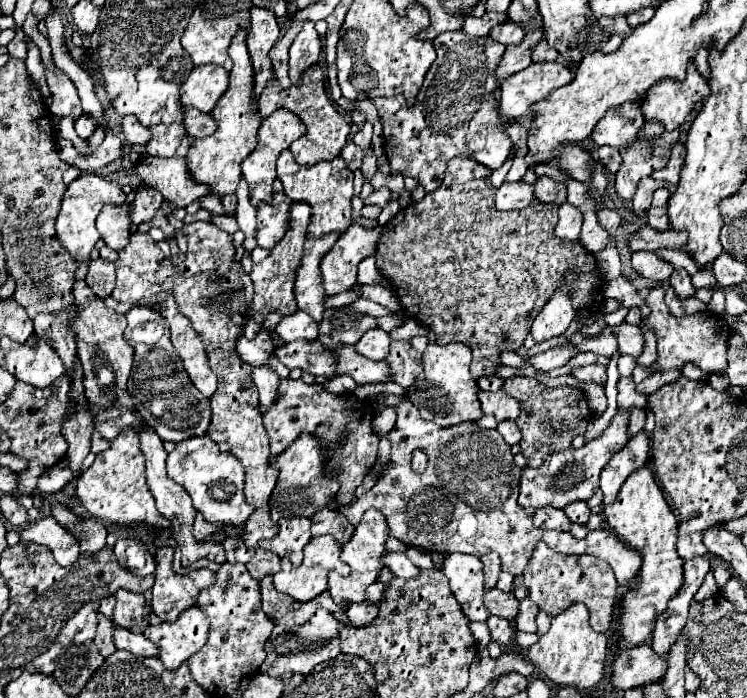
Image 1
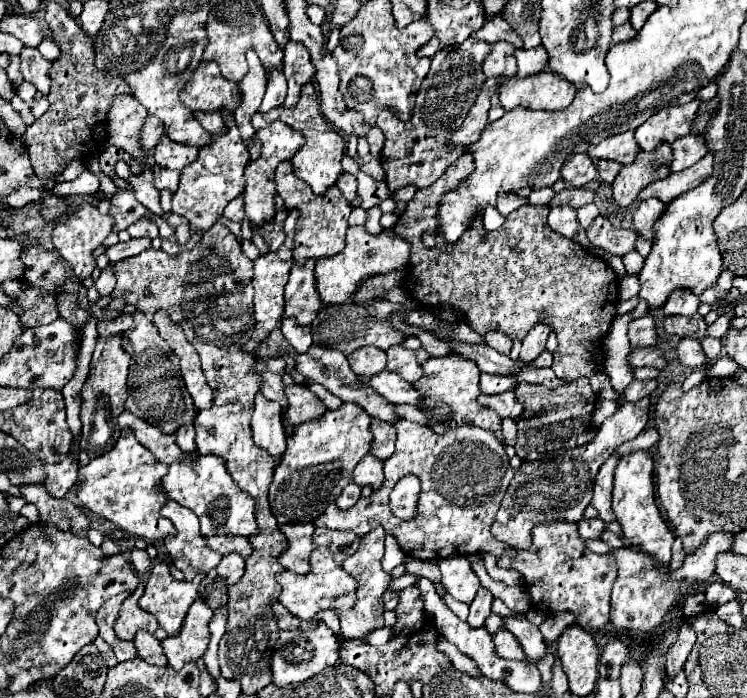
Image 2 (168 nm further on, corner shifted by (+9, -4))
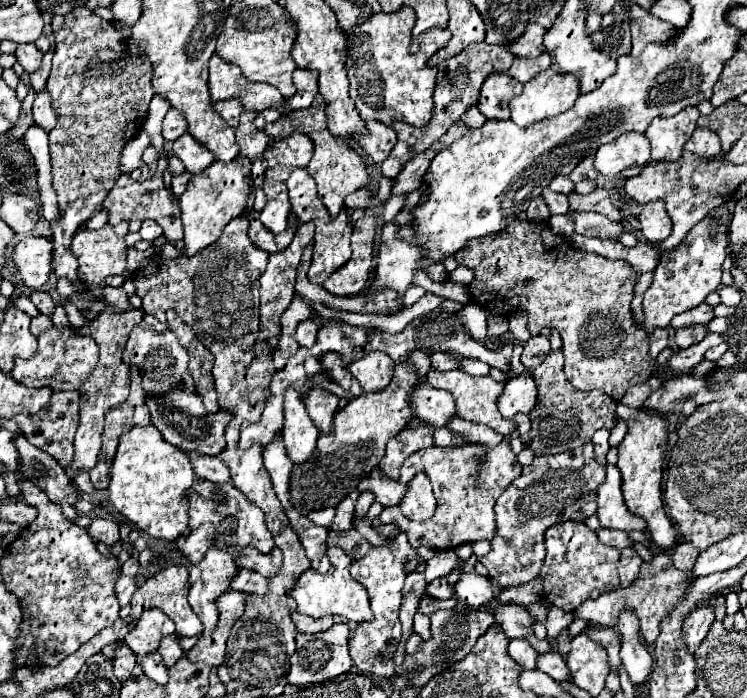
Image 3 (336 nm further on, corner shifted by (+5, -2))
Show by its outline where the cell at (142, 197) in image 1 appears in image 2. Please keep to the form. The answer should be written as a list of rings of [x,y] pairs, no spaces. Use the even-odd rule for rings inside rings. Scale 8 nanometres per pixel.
[[[140,218],[134,226],[128,228],[128,234],[130,234],[132,238],[142,238],[142,236],[146,236],[146,238],[156,238],[156,236],[158,236],[158,226],[156,226],[154,220],[150,220],[150,218]]]

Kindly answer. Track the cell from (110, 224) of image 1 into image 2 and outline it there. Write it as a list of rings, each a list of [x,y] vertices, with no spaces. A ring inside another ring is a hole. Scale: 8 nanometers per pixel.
[[[118,190],[116,196],[114,196],[114,200],[120,200],[120,204],[116,204],[114,214],[112,214],[112,218],[114,218],[114,228],[112,228],[112,232],[122,232],[122,230],[126,230],[130,224],[134,224],[134,222],[136,222],[138,218],[142,218],[142,216],[152,218],[152,212],[136,200],[134,192]]]

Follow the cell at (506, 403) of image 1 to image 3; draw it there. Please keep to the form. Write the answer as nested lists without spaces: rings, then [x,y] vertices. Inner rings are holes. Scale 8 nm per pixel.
[[[524,372],[506,384],[502,396],[498,398],[498,408],[504,418],[512,418],[518,412],[530,414],[536,406],[536,396],[538,396],[536,382],[532,374]]]

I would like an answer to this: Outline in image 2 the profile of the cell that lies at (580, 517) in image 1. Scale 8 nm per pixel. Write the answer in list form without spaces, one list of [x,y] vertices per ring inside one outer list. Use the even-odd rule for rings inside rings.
[[[582,518],[576,522],[580,538],[600,538],[600,532],[604,530],[604,522],[600,518]]]

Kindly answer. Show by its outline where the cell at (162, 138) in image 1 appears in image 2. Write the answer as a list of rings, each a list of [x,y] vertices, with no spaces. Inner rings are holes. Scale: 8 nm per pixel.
[[[168,136],[160,138],[160,144],[154,148],[154,160],[158,166],[168,170],[182,170],[186,164],[194,162],[198,148],[190,148],[188,144],[176,144]]]

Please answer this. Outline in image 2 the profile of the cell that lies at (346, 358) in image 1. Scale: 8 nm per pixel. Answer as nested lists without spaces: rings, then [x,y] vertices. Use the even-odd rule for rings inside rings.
[[[382,370],[378,372],[378,376],[372,376],[368,380],[364,380],[364,376],[358,376],[358,380],[362,380],[366,388],[376,390],[392,404],[414,404],[414,406],[420,404],[420,394],[412,388],[412,384],[396,376],[396,372]]]

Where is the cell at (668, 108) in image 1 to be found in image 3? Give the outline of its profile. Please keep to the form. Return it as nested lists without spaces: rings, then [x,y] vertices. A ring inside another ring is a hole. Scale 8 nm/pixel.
[[[688,106],[676,116],[654,118],[646,130],[646,138],[652,146],[654,162],[674,162],[682,156],[684,144],[696,128],[700,112],[696,106]]]

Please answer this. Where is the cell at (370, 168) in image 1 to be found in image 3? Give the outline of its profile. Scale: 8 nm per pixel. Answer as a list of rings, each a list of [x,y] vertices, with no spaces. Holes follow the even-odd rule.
[[[404,6],[394,14],[372,14],[364,24],[352,28],[346,40],[350,96],[364,122],[378,120],[382,124],[392,124],[400,120],[418,128],[430,122],[434,114],[432,94],[436,88],[436,68],[428,68],[426,64],[434,52],[450,42],[452,34],[448,28],[430,28],[414,36],[414,24],[414,10]]]

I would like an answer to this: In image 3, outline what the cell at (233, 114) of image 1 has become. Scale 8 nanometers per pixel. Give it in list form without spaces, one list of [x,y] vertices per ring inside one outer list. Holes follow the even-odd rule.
[[[236,158],[232,162],[214,162],[204,172],[190,178],[186,192],[180,196],[180,208],[182,208],[182,226],[184,226],[184,242],[186,250],[184,254],[196,256],[200,250],[216,242],[220,238],[224,226],[238,218],[246,208],[246,198],[252,190],[250,178],[250,162],[246,158]]]

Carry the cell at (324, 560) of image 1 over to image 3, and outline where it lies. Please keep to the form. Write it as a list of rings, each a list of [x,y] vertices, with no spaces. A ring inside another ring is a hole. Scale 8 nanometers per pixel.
[[[328,548],[328,558],[334,564],[332,574],[320,574],[316,570],[306,570],[298,578],[298,582],[292,590],[292,598],[298,604],[298,612],[312,616],[312,618],[322,618],[322,616],[332,614],[332,616],[344,618],[346,622],[368,622],[368,620],[372,620],[368,594],[366,594],[364,586],[350,576],[352,560],[340,548]]]

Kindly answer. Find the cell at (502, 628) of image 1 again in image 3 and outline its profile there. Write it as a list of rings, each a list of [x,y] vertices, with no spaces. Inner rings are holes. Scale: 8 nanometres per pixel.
[[[510,640],[508,654],[524,668],[524,670],[534,670],[536,668],[536,650],[530,646],[528,640]]]

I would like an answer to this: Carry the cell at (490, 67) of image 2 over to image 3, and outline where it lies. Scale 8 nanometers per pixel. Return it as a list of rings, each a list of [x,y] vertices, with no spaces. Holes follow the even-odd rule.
[[[490,74],[482,84],[478,110],[488,120],[508,120],[510,118],[510,100],[514,94],[520,94],[522,84],[510,78],[508,74]]]

